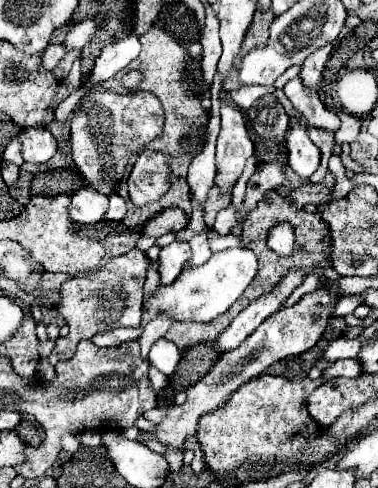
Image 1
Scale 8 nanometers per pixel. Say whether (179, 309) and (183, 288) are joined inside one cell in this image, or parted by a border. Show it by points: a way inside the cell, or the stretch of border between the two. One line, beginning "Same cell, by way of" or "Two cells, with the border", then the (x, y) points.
Same cell, by way of (183, 299)

